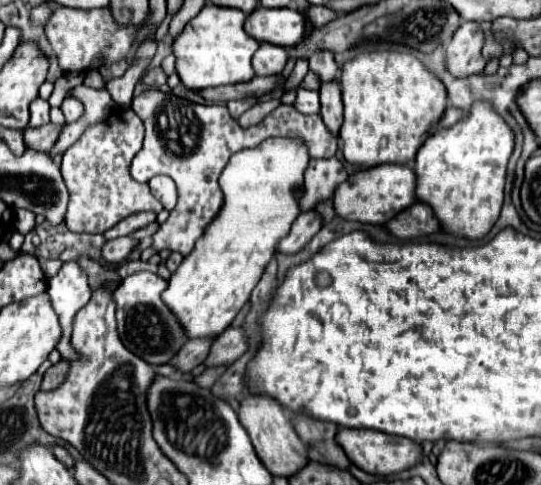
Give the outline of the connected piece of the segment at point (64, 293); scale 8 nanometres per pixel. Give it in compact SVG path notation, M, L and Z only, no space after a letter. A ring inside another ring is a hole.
M74 261L64 263L60 273L48 281L48 293L62 325L62 339L56 349L66 361L74 361L78 359L78 351L74 351L74 347L70 345L72 321L78 309L86 305L92 295L86 271Z

